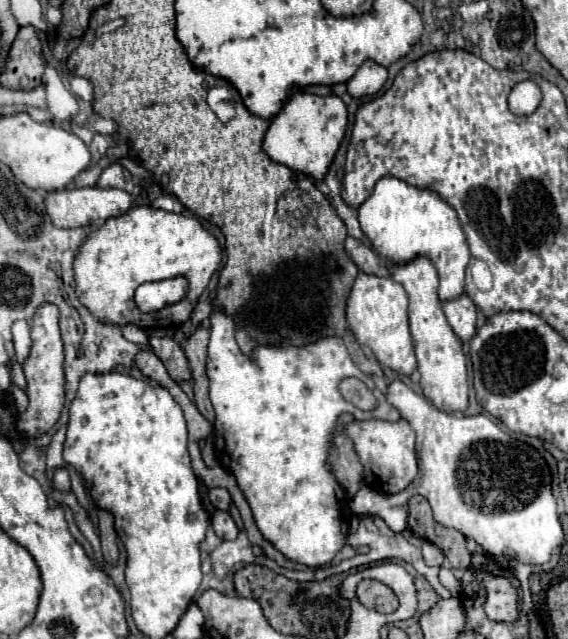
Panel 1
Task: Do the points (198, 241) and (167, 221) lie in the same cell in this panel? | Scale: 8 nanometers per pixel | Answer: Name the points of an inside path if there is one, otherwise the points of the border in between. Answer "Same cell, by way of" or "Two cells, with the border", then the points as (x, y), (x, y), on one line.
Same cell, by way of (180, 251), (165, 239)

